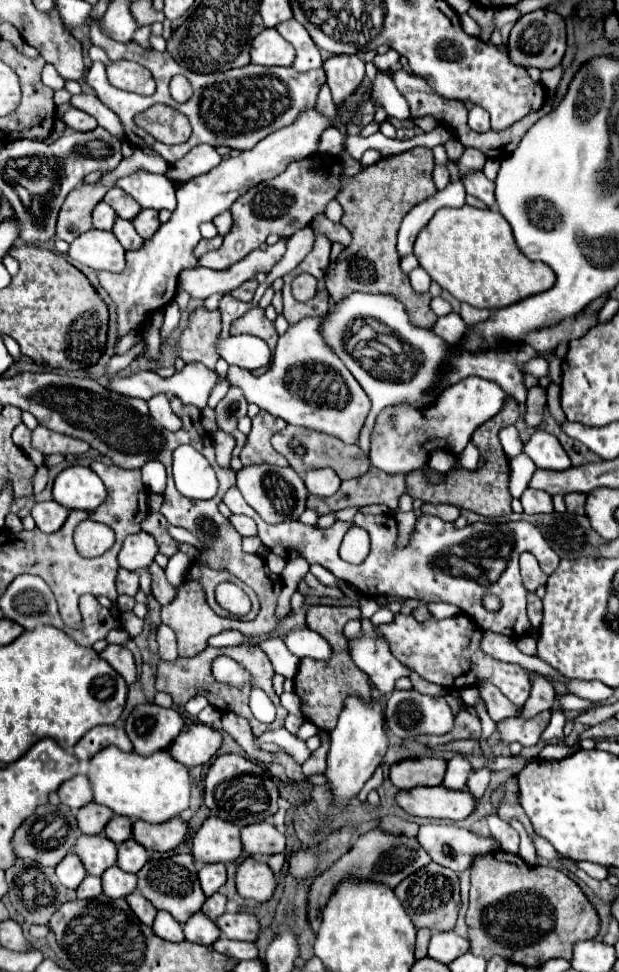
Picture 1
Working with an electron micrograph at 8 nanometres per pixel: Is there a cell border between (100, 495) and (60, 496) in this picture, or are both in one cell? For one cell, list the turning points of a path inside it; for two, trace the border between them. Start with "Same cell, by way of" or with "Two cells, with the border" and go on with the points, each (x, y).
Same cell, by way of (96, 490)

